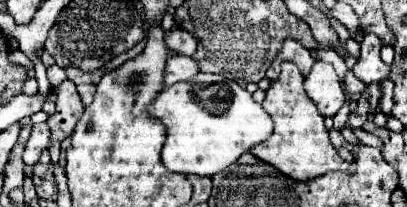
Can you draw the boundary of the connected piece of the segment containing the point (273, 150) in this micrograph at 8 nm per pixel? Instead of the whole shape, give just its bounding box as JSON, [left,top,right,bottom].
[251,62,349,182]

